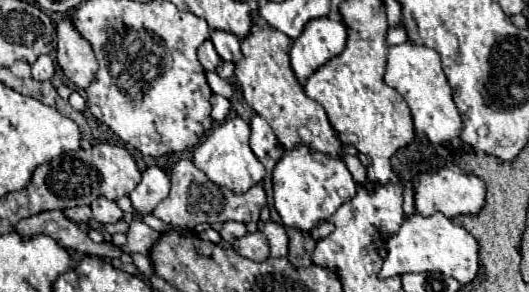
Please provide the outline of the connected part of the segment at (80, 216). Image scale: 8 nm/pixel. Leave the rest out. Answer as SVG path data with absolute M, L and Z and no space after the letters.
M71 207L63 211L75 223L87 223L91 219L91 207Z

